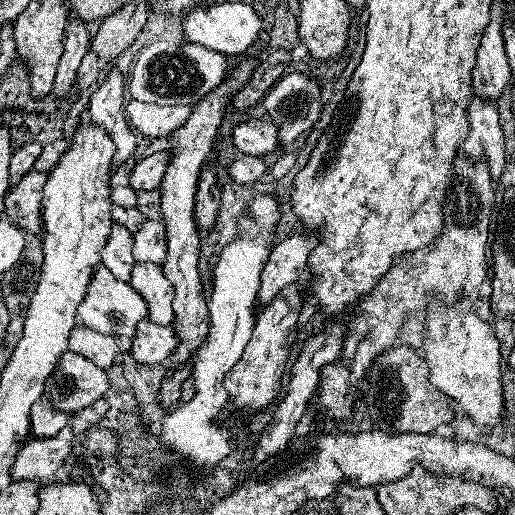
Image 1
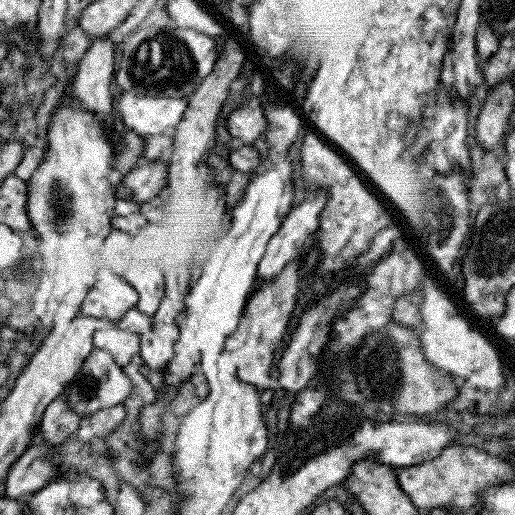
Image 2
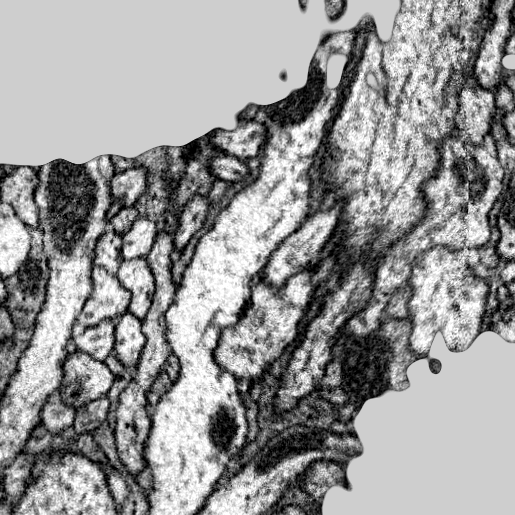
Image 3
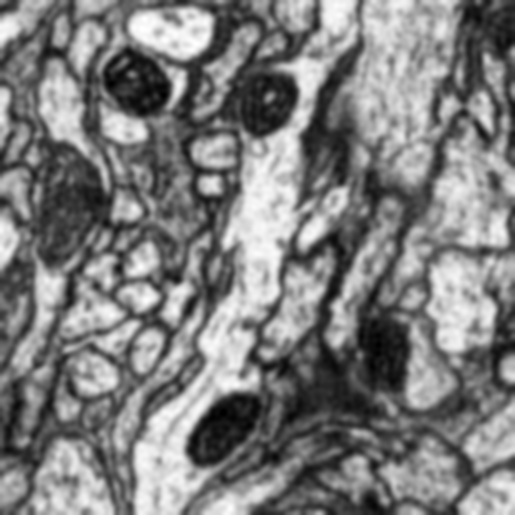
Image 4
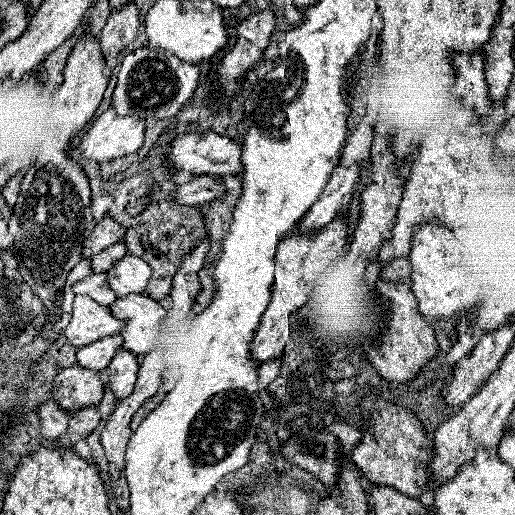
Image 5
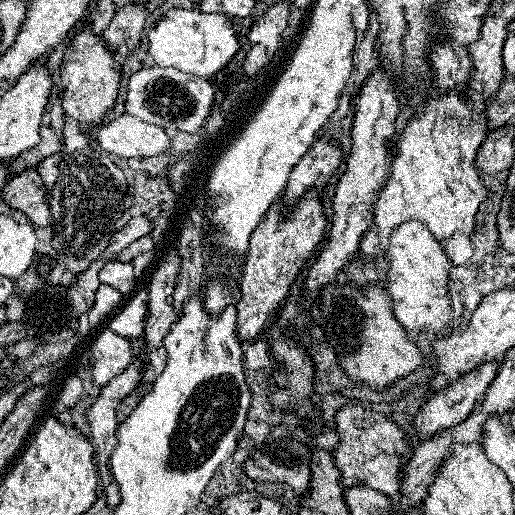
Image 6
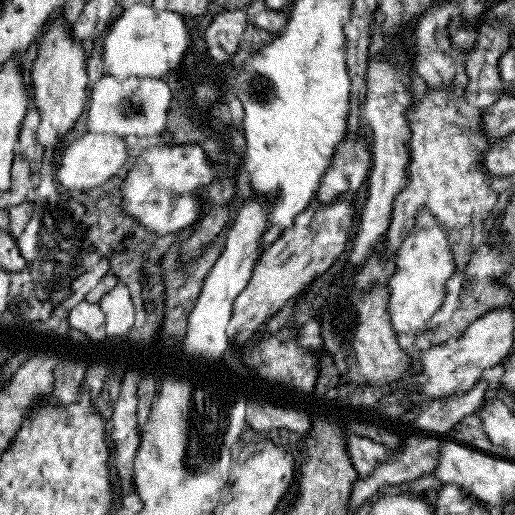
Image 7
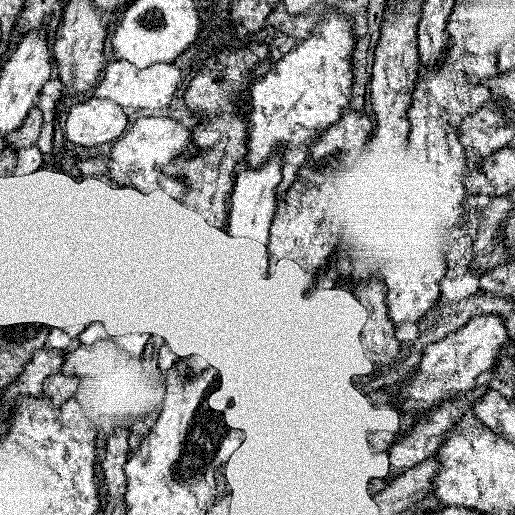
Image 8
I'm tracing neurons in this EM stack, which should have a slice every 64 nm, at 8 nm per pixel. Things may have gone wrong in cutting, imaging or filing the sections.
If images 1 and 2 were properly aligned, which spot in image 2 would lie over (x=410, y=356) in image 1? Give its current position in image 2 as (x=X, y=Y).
(x=411, y=345)

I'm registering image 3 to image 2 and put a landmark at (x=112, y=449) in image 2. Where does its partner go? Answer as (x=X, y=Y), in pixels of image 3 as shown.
(x=106, y=438)

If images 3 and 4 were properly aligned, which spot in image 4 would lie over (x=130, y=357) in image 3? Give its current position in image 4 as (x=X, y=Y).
(x=148, y=361)

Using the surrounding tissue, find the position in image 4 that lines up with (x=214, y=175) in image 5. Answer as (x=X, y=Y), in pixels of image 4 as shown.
(x=211, y=172)

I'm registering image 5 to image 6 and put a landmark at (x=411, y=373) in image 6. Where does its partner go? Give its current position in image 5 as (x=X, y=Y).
(x=423, y=351)

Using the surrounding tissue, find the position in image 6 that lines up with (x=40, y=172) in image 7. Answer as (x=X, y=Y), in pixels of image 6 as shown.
(x=70, y=133)

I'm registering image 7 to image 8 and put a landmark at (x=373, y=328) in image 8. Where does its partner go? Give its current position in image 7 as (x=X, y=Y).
(x=365, y=322)

